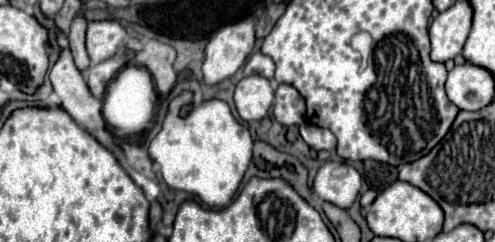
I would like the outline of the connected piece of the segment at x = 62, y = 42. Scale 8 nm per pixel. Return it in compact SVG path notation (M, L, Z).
M58 30L58 34L56 34L56 42L58 42L58 46L60 46L60 56L58 56L58 60L56 60L56 64L49 69L49 78L52 83L52 96L49 97L49 104L47 106L36 106L36 107L61 107L72 116L75 120L76 124L80 124L82 128L86 128L94 138L96 138L96 142L100 142L102 146L106 146L108 144L108 148L110 150L114 150L116 154L122 154L122 148L116 144L116 140L114 140L114 136L108 132L108 128L106 128L106 122L104 122L104 118L102 118L102 102L100 100L96 100L92 94L90 94L90 90L88 90L88 86L86 86L86 80L84 80L84 76L78 72L78 68L74 66L74 62L72 62L72 56L70 56L70 50L68 50L68 40L66 40L66 36L64 36L64 32L62 30Z

